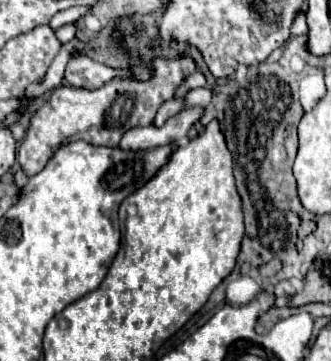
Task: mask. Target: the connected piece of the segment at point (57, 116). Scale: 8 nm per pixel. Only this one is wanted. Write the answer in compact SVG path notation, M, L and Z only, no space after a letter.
M188 57L182 59L156 59L152 81L138 83L128 79L114 79L96 91L74 89L70 85L62 85L52 91L52 97L30 117L30 127L26 137L18 149L18 163L22 171L32 177L44 169L54 151L68 143L74 135L90 145L106 145L118 147L122 133L138 125L150 125L154 121L154 113L158 107L174 97L176 87L196 71L196 63Z

